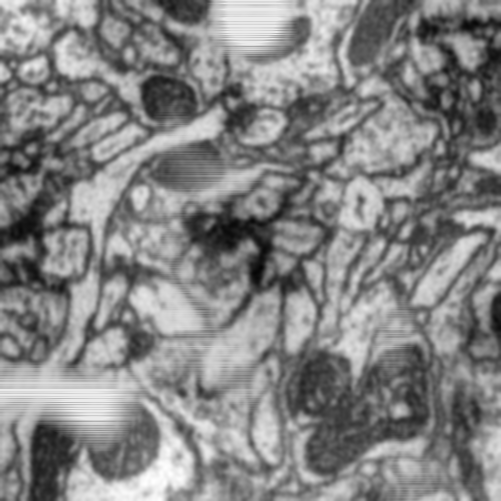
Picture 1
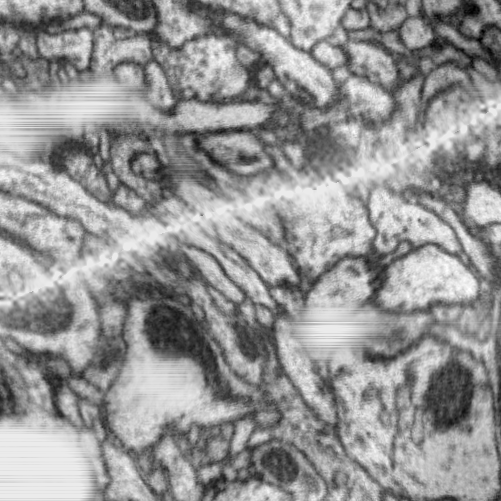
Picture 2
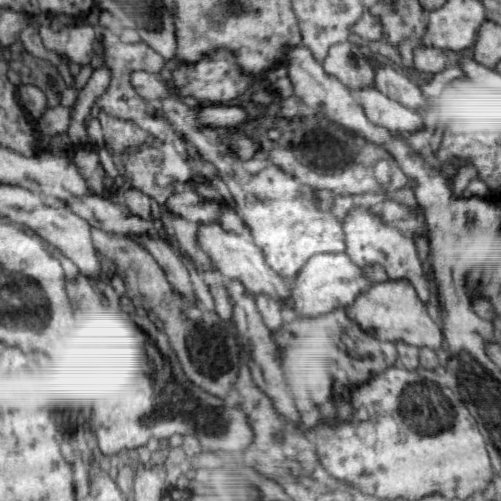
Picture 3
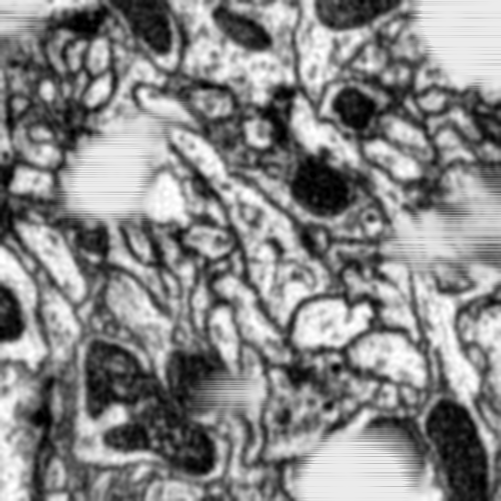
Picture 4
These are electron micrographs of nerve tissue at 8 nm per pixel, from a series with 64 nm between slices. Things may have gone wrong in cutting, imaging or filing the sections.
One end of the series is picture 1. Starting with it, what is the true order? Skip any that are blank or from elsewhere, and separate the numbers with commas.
1, 4, 3, 2

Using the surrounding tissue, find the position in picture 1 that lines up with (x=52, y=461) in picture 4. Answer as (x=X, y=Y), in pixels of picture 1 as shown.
(x=468, y=451)

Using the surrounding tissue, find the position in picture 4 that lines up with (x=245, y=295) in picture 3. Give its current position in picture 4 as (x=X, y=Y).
(x=229, y=332)

